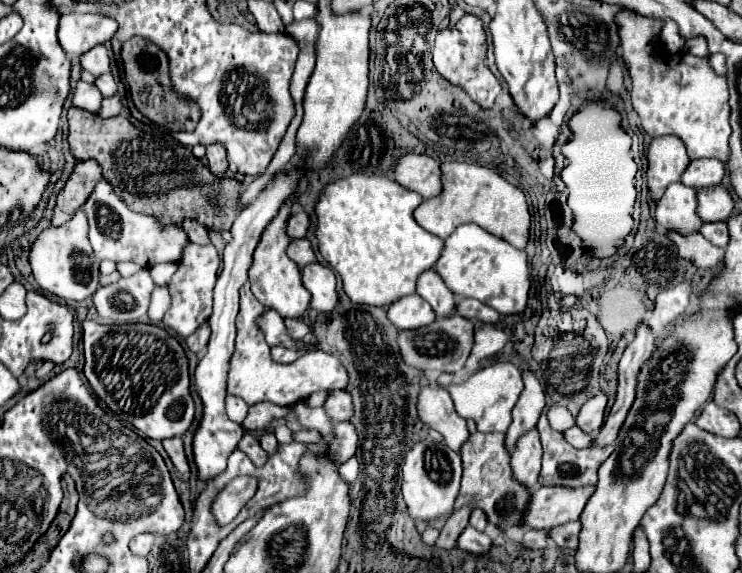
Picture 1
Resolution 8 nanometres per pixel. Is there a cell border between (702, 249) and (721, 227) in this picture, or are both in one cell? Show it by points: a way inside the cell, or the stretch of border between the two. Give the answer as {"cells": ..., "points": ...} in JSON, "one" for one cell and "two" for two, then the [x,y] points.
{"cells":"two","points":[[700,233],[707,240],[709,240],[711,244],[714,244],[715,246],[724,249]]}

